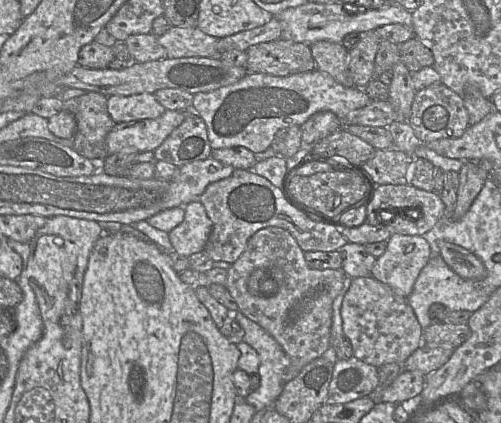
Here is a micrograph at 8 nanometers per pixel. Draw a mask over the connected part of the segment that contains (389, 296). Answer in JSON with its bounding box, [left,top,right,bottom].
[341,276,423,368]

